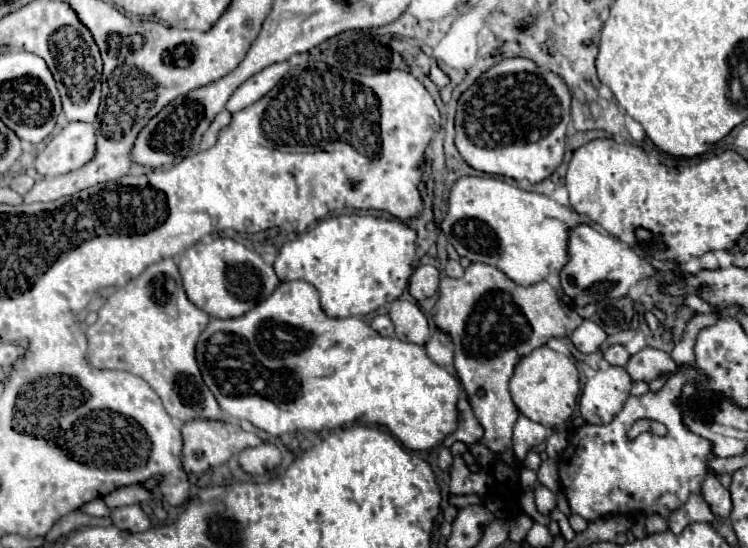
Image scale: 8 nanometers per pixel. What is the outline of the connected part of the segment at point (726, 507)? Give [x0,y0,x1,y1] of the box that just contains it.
[702,472,732,520]

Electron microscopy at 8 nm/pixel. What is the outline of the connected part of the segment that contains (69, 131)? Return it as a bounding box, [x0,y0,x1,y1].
[36,122,96,178]

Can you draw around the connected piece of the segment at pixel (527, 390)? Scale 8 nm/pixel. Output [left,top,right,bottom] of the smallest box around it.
[510,346,580,428]

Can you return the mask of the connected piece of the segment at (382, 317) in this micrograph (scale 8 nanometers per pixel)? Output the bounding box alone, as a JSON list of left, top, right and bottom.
[370,314,394,336]

